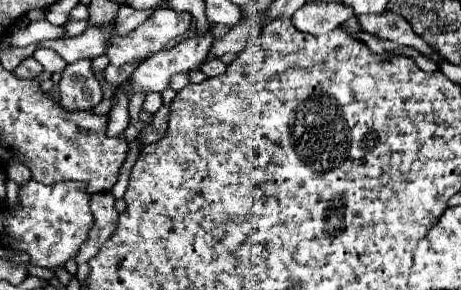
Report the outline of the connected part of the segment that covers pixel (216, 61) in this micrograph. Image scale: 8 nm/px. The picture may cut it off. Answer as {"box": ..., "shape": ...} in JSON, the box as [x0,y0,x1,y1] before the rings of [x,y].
{"box":[201,58,225,77],"shape":[[[219,58],[207,59],[201,66],[201,71],[207,75],[207,77],[214,77],[221,75],[225,71],[225,63]]]}

